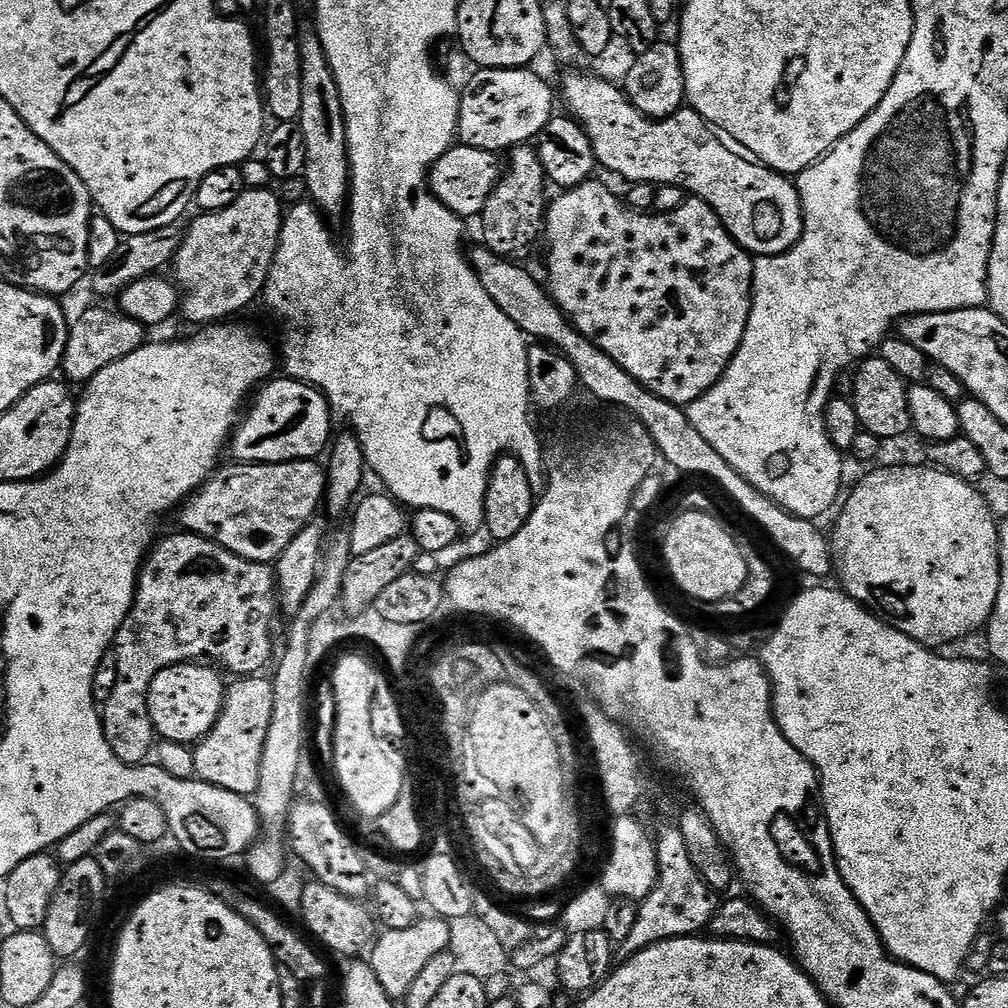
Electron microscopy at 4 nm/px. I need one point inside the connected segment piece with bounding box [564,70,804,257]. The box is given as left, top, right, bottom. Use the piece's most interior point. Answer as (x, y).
(759, 207)

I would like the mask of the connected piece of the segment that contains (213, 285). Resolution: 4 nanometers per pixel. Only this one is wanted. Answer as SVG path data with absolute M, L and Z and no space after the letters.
M270 188L245 189L238 201L225 210L201 213L185 229L185 235L172 263L174 280L181 292L181 313L196 326L221 323L248 307L263 293L269 272L280 244L284 204L279 195Z

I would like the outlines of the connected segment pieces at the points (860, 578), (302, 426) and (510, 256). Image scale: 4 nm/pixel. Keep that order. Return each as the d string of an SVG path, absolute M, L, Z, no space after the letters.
M923 466L918 468L879 468L862 478L859 484L851 489L852 492L843 501L839 509L840 517L836 520L836 529L830 532L832 545L832 562L835 575L840 575L839 587L847 592L850 598L854 598L859 604L864 605L869 612L885 619L893 628L897 628L902 634L906 634L911 640L917 640L925 648L933 650L943 649L943 644L952 644L971 632L976 632L987 625L988 619L998 598L998 586L1000 585L1000 530L998 520L988 509L982 494L976 486L967 484L962 478L952 476L949 472L942 472L935 466Z
M269 379L255 393L251 401L252 409L250 404L230 437L230 452L236 455L233 457L241 464L281 464L295 460L316 460L320 455L325 455L333 439L334 413L323 391L319 387L303 384L300 380L276 379Z
M531 143L519 144L517 148L511 149L506 156L506 171L496 183L496 189L490 194L482 213L484 220L483 247L490 249L504 260L513 262L524 262L524 259L536 248L536 243L541 243L544 225L546 223L546 199L544 200L544 184L546 175L540 153Z

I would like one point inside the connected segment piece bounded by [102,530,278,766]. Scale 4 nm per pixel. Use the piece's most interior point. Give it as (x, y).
(195, 600)

